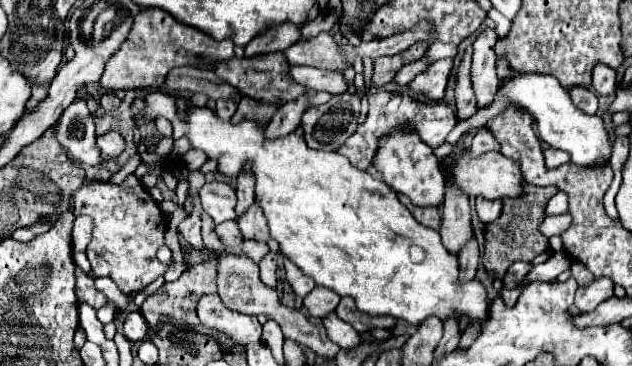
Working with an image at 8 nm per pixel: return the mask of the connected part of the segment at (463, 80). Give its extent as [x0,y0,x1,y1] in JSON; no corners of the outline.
[454,47,476,119]

